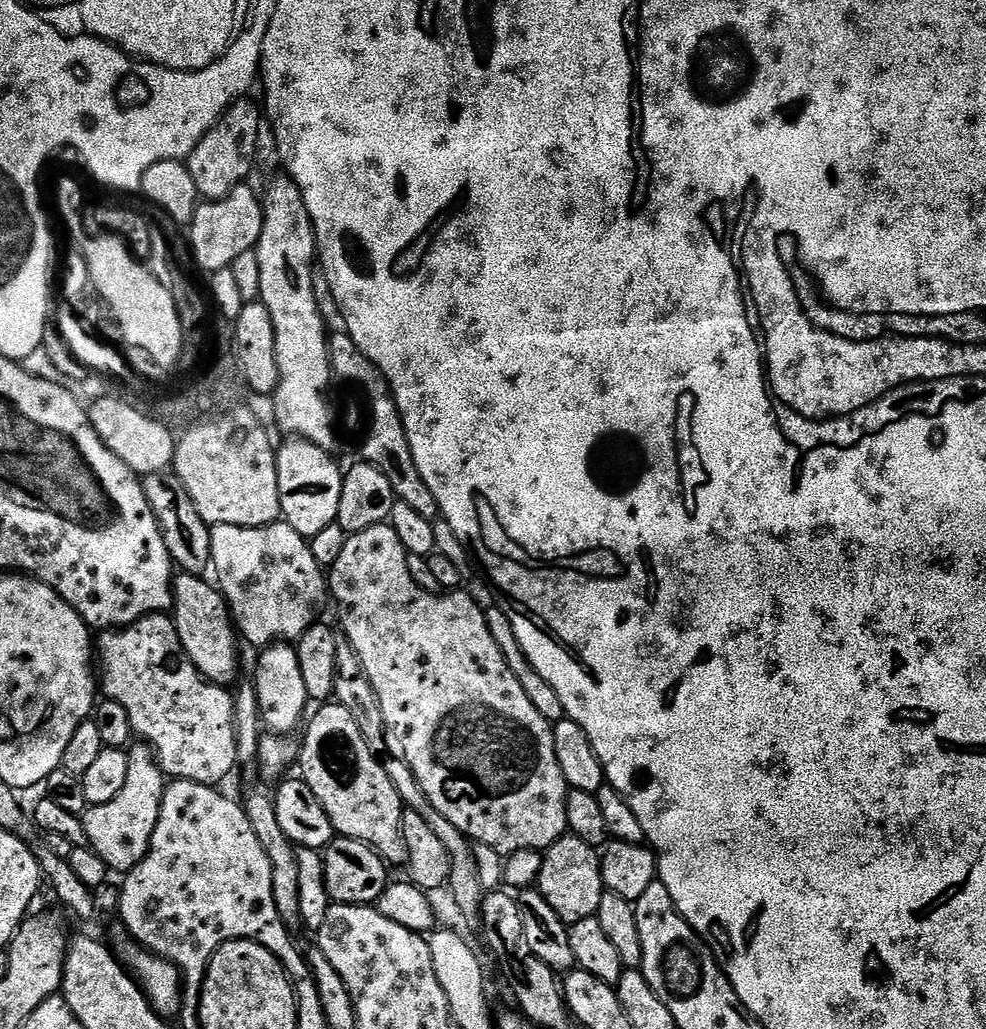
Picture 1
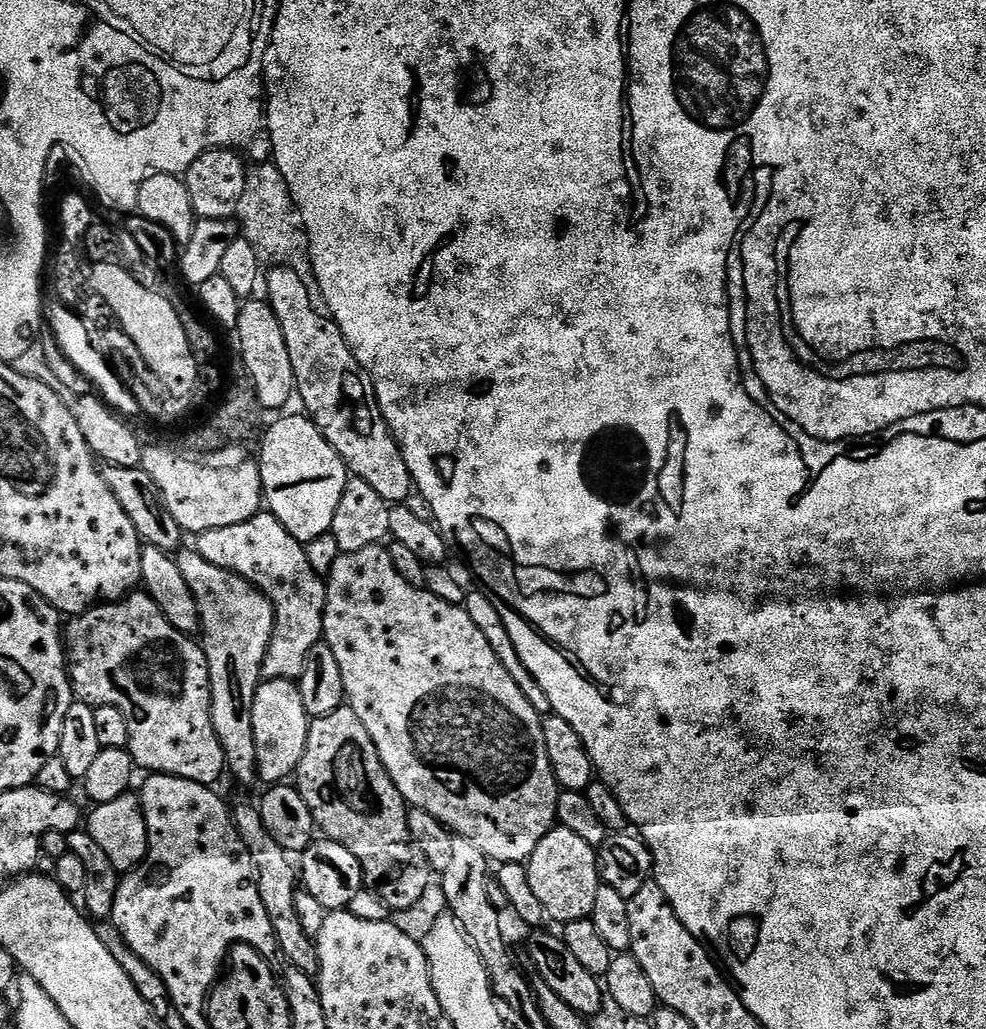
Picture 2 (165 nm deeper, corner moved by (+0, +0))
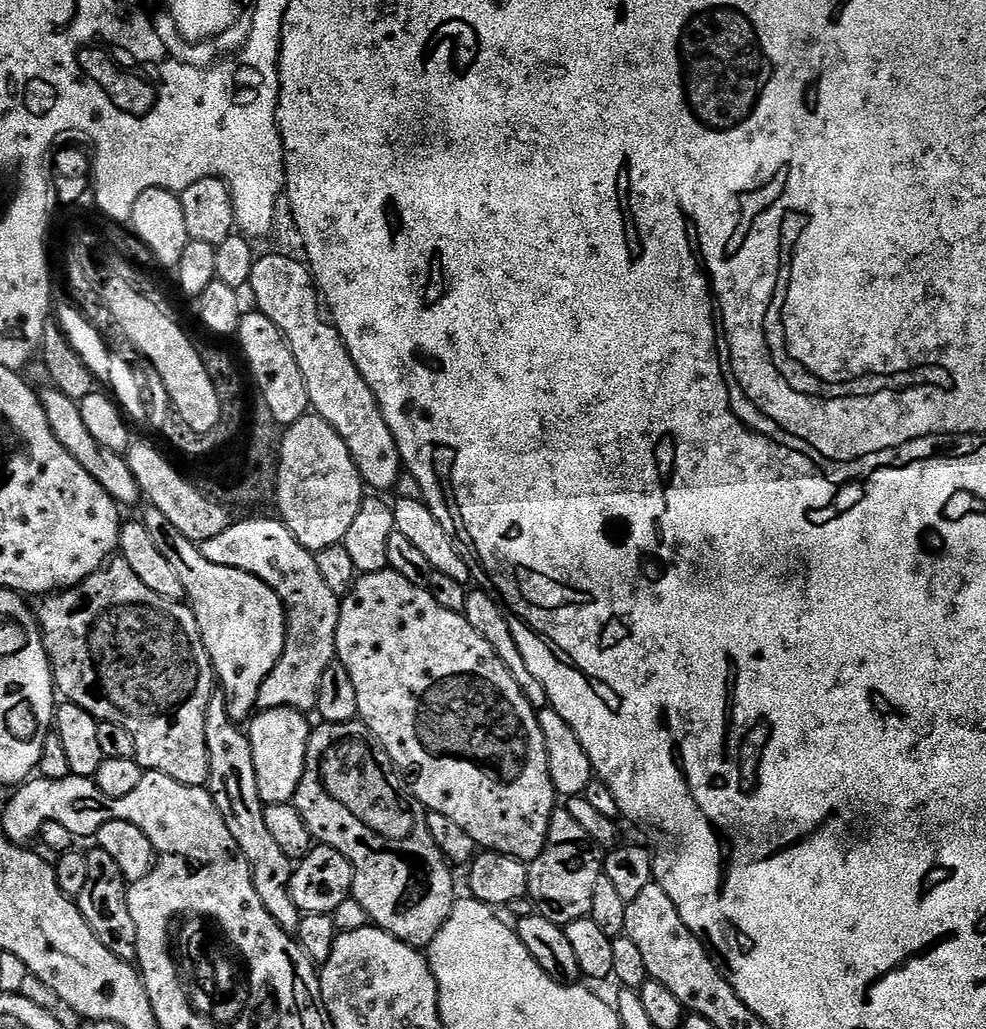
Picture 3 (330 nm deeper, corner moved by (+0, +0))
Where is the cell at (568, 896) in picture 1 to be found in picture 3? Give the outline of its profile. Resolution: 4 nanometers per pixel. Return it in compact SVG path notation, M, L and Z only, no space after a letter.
M557 807L550 818L548 843L542 854L531 861L528 870L528 896L539 915L561 926L583 916L591 916L594 886L598 886L598 878L604 875L604 858L605 853L600 845L592 841L582 826L578 826L578 821L571 816L567 807Z

